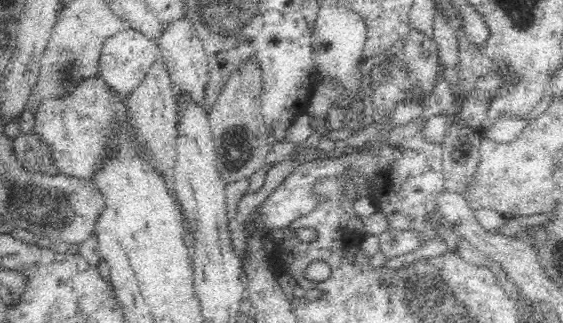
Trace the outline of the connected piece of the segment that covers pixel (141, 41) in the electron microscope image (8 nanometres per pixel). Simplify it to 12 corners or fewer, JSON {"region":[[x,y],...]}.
{"region":[[131,28],[102,46],[99,75],[128,97],[161,58],[157,40]]}

